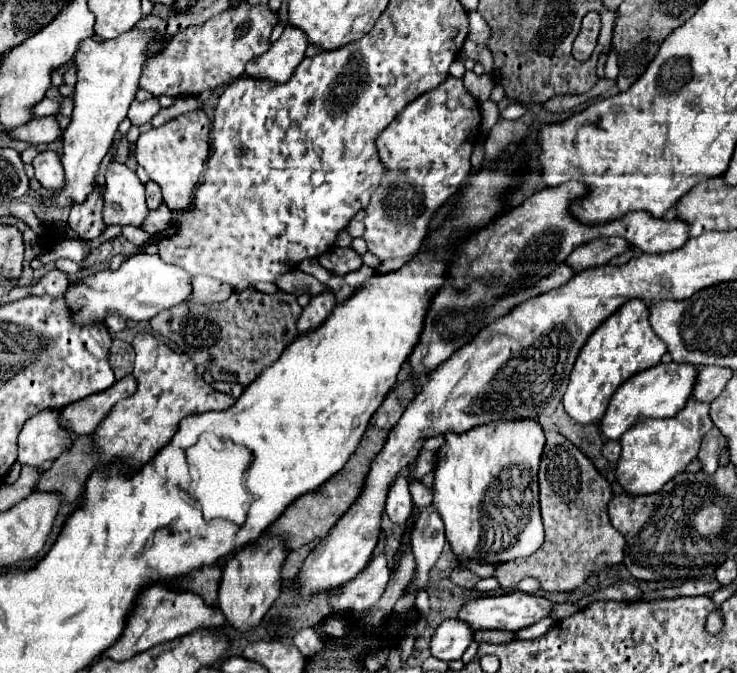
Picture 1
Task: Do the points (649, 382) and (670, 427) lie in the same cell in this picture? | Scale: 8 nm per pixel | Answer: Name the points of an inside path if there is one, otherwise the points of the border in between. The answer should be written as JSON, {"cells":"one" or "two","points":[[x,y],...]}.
{"cells":"two","points":[[620,440],[621,436],[632,425],[638,424],[642,419],[672,418],[676,416],[693,397]]}

